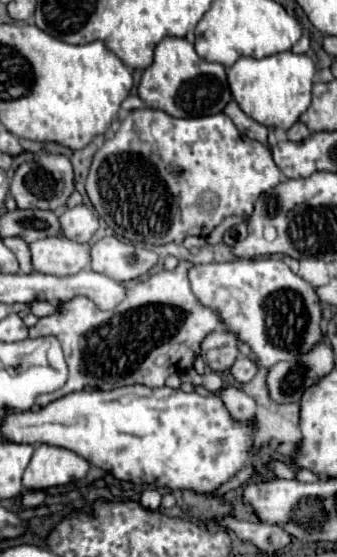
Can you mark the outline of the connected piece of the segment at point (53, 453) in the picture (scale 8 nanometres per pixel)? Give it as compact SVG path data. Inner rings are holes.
M39 444L23 474L27 490L47 490L69 482L79 482L87 476L89 462L71 450Z

